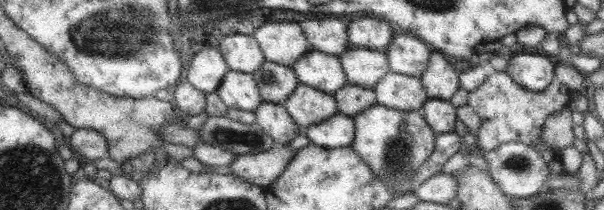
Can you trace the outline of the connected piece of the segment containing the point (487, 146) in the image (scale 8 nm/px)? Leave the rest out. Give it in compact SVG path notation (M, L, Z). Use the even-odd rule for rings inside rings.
M490 70L481 86L468 92L467 104L476 111L481 124L475 135L476 144L483 152L498 148L503 143L523 143L533 146L541 160L546 162L551 173L560 173L559 152L549 149L540 140L543 121L549 114L567 107L571 100L571 90L555 78L541 92L533 92L515 84L503 71Z

